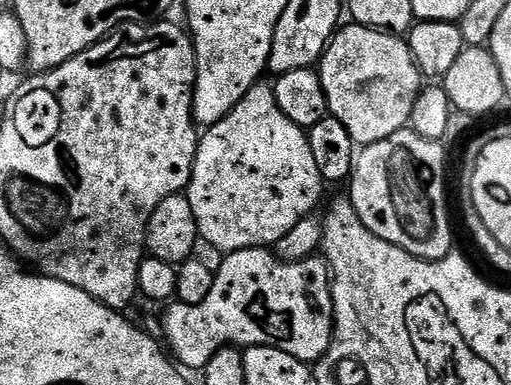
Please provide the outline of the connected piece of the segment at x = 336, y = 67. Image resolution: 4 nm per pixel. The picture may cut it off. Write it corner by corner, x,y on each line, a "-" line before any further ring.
343,25
331,38
330,45
322,53
320,73
329,113
336,120
340,120
344,128
348,128
348,136
352,136
355,147
361,148
392,136
409,123
424,79
418,65
414,63
409,45
399,35
384,30
373,30
367,26
349,25

